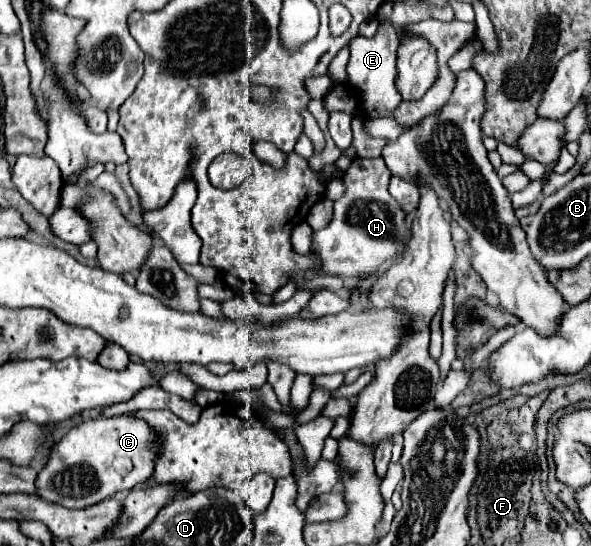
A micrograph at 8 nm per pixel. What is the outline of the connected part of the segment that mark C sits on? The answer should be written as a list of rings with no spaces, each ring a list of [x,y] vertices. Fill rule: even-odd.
[[[129,415],[123,417],[99,417],[85,421],[65,433],[51,449],[47,463],[37,473],[37,495],[51,503],[61,503],[69,509],[83,509],[95,505],[115,493],[129,491],[139,483],[145,483],[153,473],[153,459],[157,445],[149,425],[143,419]]]

